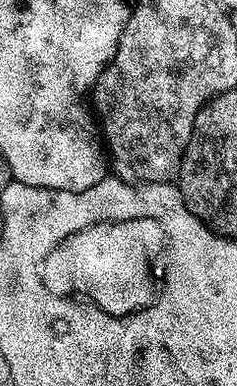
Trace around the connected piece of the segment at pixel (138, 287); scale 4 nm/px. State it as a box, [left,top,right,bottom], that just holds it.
[41,219,167,315]

